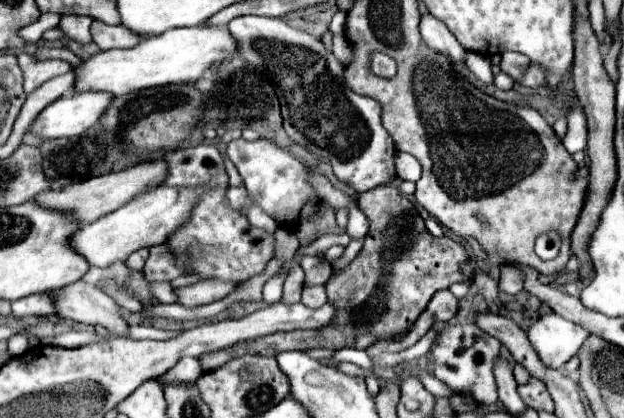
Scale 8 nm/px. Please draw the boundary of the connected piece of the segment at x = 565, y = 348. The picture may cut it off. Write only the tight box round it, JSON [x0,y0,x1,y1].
[528,312,590,368]

